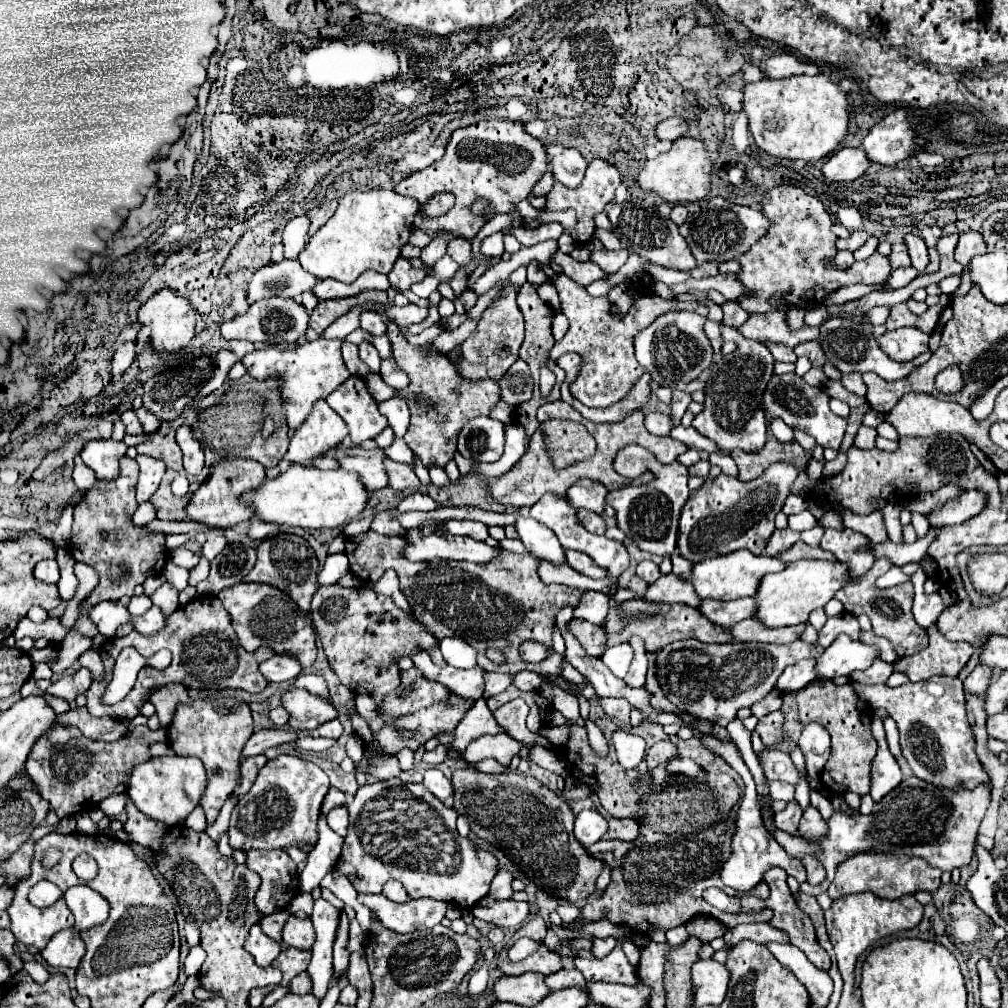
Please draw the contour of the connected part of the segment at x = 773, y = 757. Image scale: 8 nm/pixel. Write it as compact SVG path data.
M764 748L760 754L758 754L758 762L766 774L766 778L772 782L772 780L782 780L782 782L788 782L792 786L796 786L802 778L800 770L794 766L792 758L782 752L782 750L768 750Z

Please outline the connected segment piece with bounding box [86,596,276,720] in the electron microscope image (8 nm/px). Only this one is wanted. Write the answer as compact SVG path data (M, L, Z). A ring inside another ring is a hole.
M198 596L192 602L188 602L186 606L180 606L174 614L170 614L166 618L166 626L156 636L144 636L144 634L138 634L136 630L132 630L124 638L106 640L100 648L100 656L102 656L102 662L106 666L105 678L100 682L92 682L90 690L86 692L86 696L88 696L86 708L92 716L106 716L108 714L108 716L114 716L118 720L134 720L140 714L144 700L148 702L152 692L156 692L158 688L162 688L170 682L180 682L186 688L196 688L196 690L228 690L228 688L236 690L236 688L240 688L240 690L258 694L268 686L268 680L260 672L260 664L266 658L272 658L274 654L276 652L272 648L260 648L256 652L246 652L234 634L230 614L222 606L222 602L216 596L214 598L200 598ZM126 646L136 648L144 658L154 656L162 648L168 648L172 652L172 664L162 672L146 664L140 670L136 686L130 690L130 694L124 700L108 706L102 702L102 694L104 694L107 679L110 679L114 662L116 662L120 650Z

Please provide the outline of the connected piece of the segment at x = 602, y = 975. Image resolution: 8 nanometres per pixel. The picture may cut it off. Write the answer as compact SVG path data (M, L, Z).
M620 944L604 958L582 958L574 956L574 966L584 974L588 982L616 982L616 984L634 984L638 982L636 966L632 966Z

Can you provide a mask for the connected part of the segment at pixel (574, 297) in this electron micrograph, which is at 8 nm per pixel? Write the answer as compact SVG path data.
M556 274L554 276L554 288L560 294L562 302L562 312L570 320L570 330L566 336L556 342L556 354L566 354L566 352L576 352L582 356L582 368L576 376L576 380L570 384L570 392L574 398L578 398L582 404L590 408L598 406L610 406L618 402L622 396L626 396L628 388L632 386L634 380L638 380L644 370L638 364L634 356L634 336L646 328L650 322L654 322L658 316L672 312L672 310L690 310L700 316L708 316L708 306L700 302L680 302L680 300L664 300L648 288L638 288L632 294L632 306L628 314L618 316L616 308L608 300L608 296L594 298L586 292L584 286L576 284L572 278L566 274Z

